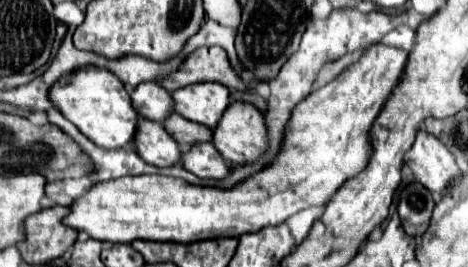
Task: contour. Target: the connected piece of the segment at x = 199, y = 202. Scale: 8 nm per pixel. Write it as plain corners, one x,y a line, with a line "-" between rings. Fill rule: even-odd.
373,44
371,48
367,48
357,62
345,68
329,84
313,90
303,102
299,102
299,106
295,106
289,120
289,128
285,132
283,150
275,158
275,162
263,172
251,176
247,182
231,190
191,186
179,178
157,174
117,178
95,184
85,196
75,200
75,204
71,206
71,214
63,222
67,226
87,232
95,240
111,244
131,244
133,240
191,244
209,238
239,238
241,234
247,232
257,232
267,226
283,224
289,216
297,214
299,210
325,204
331,200
331,196
341,188
345,180
353,178
363,170
363,166
367,166
373,154
371,126
375,118
381,114
393,90
397,88
397,82
401,82
407,56
409,52
395,46

